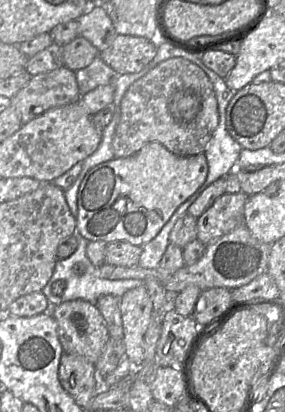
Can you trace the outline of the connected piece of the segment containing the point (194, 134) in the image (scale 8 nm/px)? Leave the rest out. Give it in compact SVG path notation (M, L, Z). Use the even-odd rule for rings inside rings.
M171 57L153 67L129 86L119 105L119 122L112 140L114 158L126 158L150 142L158 142L178 156L204 153L206 145L219 125L218 104L213 84L197 65L182 58Z

